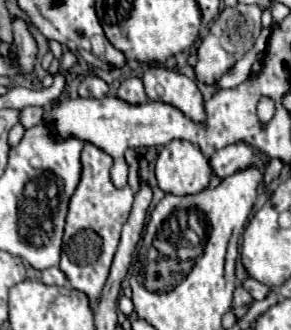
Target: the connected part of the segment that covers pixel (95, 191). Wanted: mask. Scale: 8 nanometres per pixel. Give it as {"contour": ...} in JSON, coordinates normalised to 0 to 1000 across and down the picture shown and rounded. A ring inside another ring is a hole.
{"contour":[[[292,433],[278,464],[285,524],[278,548],[265,561],[265,579],[251,585],[237,609],[237,645],[230,645],[230,682],[223,682],[223,718],[216,718],[216,761],[210,761],[210,803],[203,815],[223,827],[237,864],[306,900],[313,936],[326,936],[333,900],[347,894],[347,876],[368,852],[375,809],[409,736],[416,688],[443,658],[450,615],[464,573],[478,567],[478,476],[457,452],[436,452],[430,488],[443,500],[443,536],[450,555],[436,555],[423,573],[402,573],[381,548],[381,470],[354,464],[313,433]]]}

